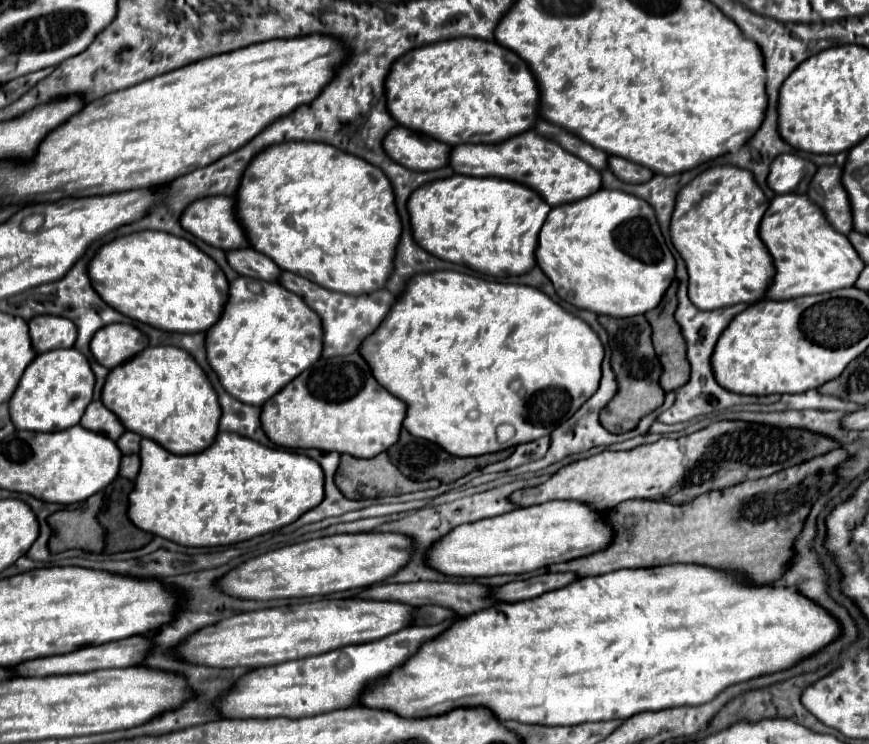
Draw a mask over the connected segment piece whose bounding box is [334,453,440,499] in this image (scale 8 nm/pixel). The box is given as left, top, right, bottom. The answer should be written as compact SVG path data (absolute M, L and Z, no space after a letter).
M380 453L380 455L372 457L372 459L356 459L352 455L342 455L338 471L334 475L334 483L350 499L370 499L370 497L376 497L376 493L356 493L356 491L390 491L390 493L378 493L378 497L382 497L382 495L398 495L398 493L412 493L412 491L420 491L420 489L432 489L432 487L440 485L440 481L418 483L418 481L412 481L412 479L404 477L390 463L386 453Z

